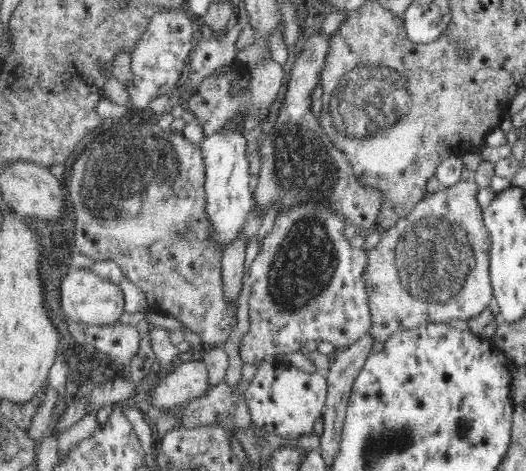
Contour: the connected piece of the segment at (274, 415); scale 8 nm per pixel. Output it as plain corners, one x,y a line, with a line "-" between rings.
271,359
259,363
254,378
246,387
244,396
252,424
261,428
263,432
296,439
309,436
317,419
324,414
327,382
319,371
305,373
291,364

